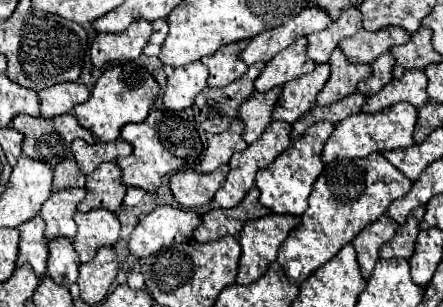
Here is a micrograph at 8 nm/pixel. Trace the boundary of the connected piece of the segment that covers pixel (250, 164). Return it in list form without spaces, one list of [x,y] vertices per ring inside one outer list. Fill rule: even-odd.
[[[270,122],[270,126],[264,130],[264,134],[252,146],[248,146],[242,152],[236,152],[230,158],[228,178],[226,178],[226,182],[220,186],[220,190],[214,196],[214,202],[220,208],[234,208],[236,204],[240,204],[240,200],[244,200],[244,196],[248,194],[248,190],[256,182],[256,174],[262,168],[268,168],[290,146],[290,128],[292,128],[292,124],[288,124],[288,122]]]

